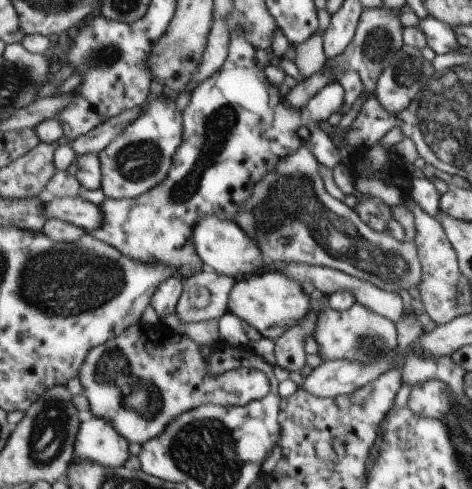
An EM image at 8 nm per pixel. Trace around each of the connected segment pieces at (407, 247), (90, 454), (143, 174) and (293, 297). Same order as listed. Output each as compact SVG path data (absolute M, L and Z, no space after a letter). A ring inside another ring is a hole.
M303 145L290 157L285 157L274 171L258 182L250 198L246 200L243 208L240 208L238 220L235 222L260 244L266 264L287 262L327 267L343 271L390 293L417 288L419 281L422 280L422 265L414 240L398 241L387 230L376 232L369 229L359 219L354 209L327 192L325 182L319 174L319 163L321 162L310 146Z
M92 416L82 422L76 440L75 461L118 467L129 460L129 444L111 421Z
M169 95L149 98L140 115L98 154L102 166L102 189L107 198L137 198L161 184L170 174L183 135L184 110L179 110Z
M283 271L255 274L235 283L228 302L229 309L241 320L254 327L263 337L277 340L287 330L299 325L312 311L313 294L303 292L298 280Z

